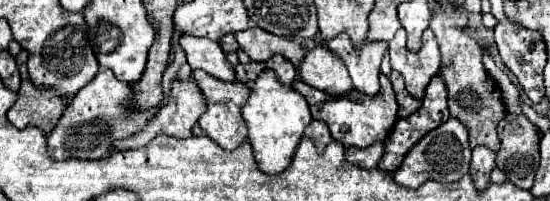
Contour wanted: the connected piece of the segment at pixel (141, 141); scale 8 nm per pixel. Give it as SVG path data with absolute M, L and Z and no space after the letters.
M193 77L185 79L185 81L179 81L175 79L171 83L171 95L165 103L165 107L159 109L159 113L135 135L127 137L127 139L121 139L121 141L113 141L111 145L111 151L127 151L127 149L139 149L139 147L145 147L155 135L169 135L169 137L177 137L177 139L185 139L185 137L191 137L193 135L193 125L197 123L197 119L205 113L207 109L207 99L205 95L201 93L199 85L195 83Z

